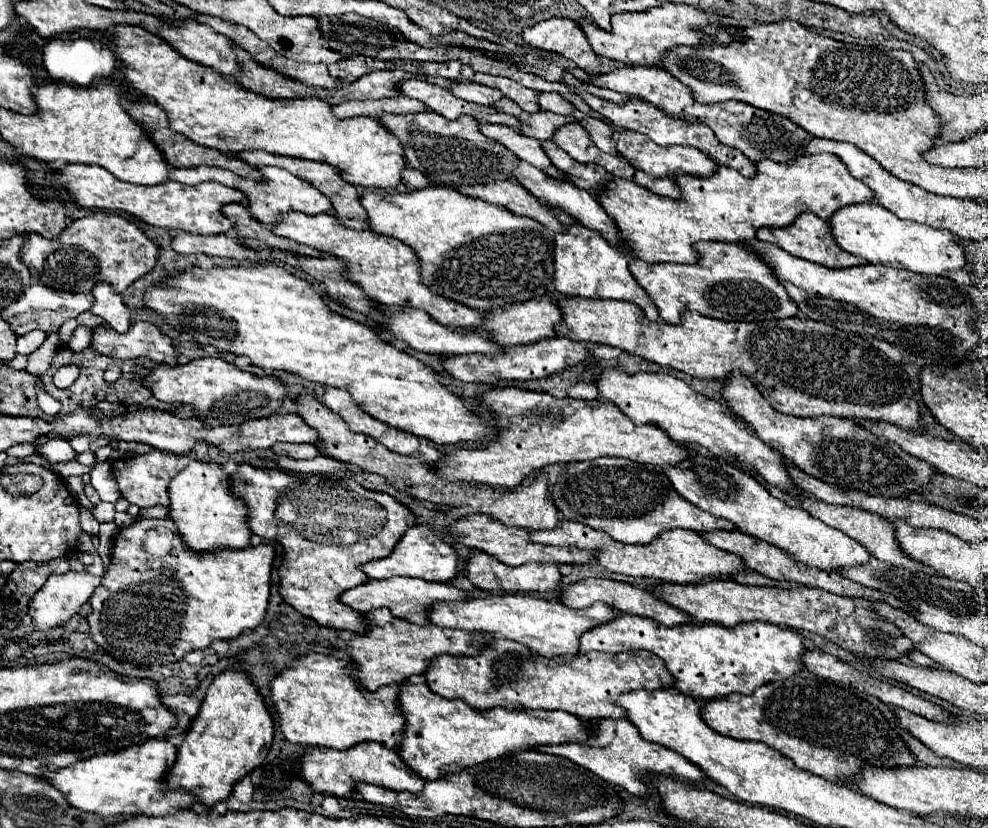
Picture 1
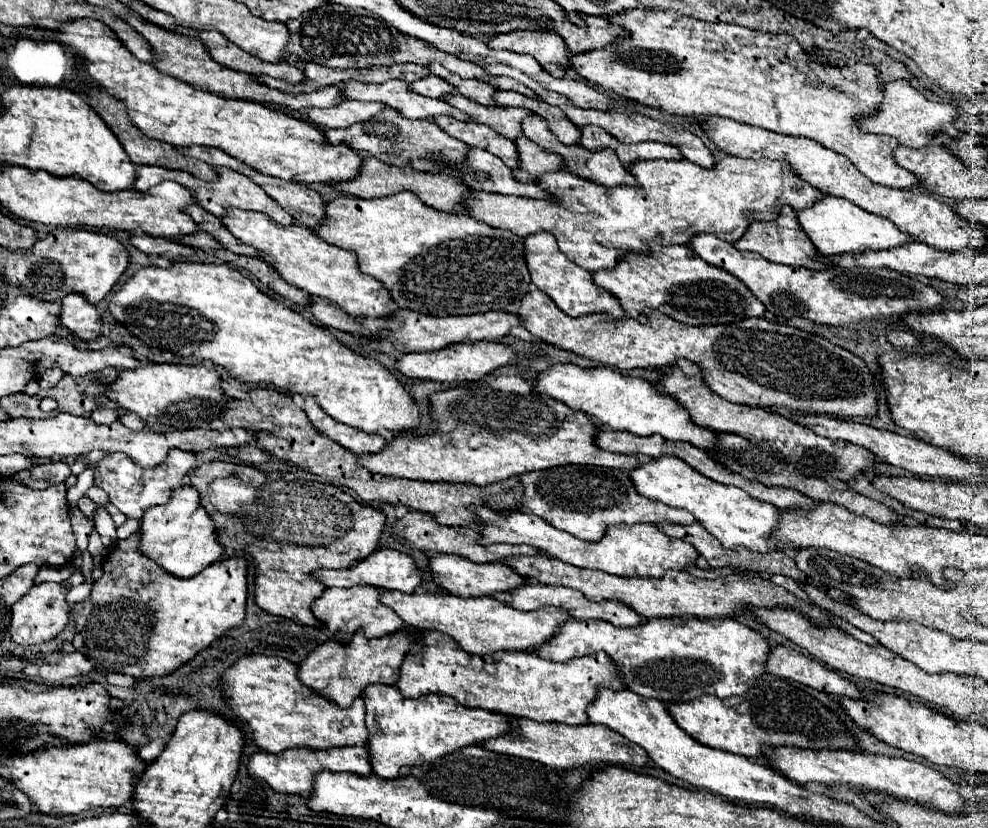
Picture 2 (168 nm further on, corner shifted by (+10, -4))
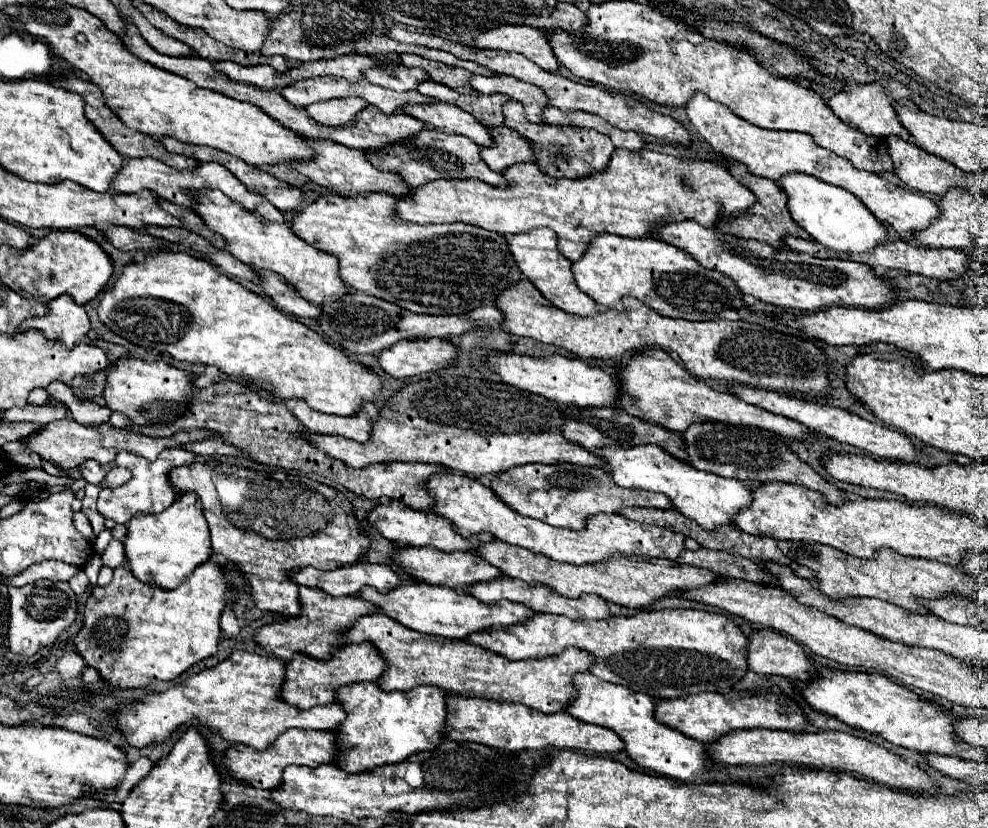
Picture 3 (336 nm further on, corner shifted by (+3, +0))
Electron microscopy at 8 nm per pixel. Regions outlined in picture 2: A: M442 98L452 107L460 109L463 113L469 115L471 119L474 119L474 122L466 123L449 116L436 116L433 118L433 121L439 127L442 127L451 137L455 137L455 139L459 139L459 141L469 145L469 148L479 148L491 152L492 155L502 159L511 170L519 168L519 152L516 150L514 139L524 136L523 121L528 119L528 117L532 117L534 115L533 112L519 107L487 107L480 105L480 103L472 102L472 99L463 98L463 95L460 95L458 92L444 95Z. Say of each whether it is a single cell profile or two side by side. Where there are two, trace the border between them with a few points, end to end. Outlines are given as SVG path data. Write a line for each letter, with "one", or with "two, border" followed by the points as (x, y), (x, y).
A: two, border (474, 122), (486, 124), (502, 136), (513, 140)

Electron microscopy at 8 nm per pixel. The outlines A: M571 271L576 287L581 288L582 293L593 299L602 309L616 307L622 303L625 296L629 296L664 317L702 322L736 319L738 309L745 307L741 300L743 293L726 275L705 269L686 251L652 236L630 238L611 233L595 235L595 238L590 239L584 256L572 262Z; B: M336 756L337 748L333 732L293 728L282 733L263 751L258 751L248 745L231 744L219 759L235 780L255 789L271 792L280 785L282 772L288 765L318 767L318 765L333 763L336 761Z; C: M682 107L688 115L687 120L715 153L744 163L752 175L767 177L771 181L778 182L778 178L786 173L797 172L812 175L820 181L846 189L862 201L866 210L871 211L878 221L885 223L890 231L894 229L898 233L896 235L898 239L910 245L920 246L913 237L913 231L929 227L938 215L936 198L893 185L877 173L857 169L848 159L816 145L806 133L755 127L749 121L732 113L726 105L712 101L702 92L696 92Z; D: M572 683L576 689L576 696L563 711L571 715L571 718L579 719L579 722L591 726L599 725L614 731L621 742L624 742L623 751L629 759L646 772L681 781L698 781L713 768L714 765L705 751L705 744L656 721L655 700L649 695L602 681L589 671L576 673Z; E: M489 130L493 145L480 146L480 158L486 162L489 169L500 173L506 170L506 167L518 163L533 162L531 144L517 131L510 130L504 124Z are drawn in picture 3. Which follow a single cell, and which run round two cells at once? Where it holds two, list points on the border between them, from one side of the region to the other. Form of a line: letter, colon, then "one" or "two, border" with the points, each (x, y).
A: one
B: one
C: one
D: one
E: one

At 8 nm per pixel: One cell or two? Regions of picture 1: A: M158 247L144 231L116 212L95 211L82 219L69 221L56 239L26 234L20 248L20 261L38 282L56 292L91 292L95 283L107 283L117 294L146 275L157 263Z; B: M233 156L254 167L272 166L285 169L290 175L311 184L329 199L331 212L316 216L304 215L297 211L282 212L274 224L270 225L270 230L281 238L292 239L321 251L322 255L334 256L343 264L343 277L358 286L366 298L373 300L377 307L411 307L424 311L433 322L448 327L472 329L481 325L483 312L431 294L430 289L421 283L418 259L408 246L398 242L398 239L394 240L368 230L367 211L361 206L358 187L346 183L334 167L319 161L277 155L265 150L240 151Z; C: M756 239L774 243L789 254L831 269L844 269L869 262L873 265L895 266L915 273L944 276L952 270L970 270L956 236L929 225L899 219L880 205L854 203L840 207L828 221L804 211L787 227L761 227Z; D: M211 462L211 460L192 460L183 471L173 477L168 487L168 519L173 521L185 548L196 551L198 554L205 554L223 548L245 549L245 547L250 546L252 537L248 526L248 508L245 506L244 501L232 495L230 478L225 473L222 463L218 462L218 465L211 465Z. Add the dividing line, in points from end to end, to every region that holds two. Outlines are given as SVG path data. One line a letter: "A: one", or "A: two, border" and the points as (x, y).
A: one
B: two, border (331, 212), (339, 222), (348, 228), (367, 230)
C: two, border (828, 221), (827, 226), (830, 229), (834, 242), (844, 250), (860, 256), (865, 262)
D: one

